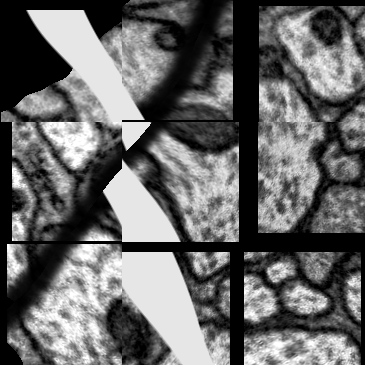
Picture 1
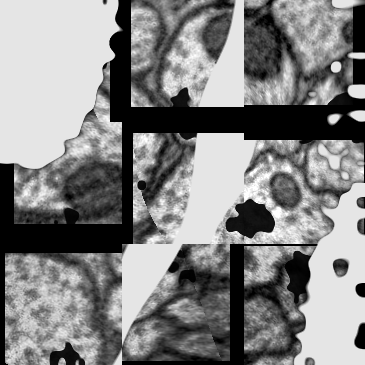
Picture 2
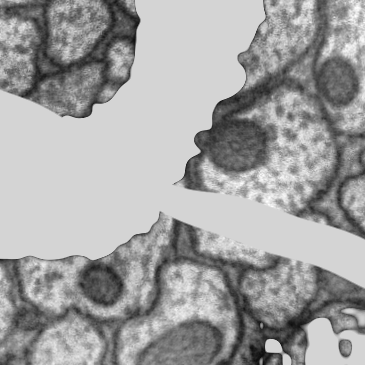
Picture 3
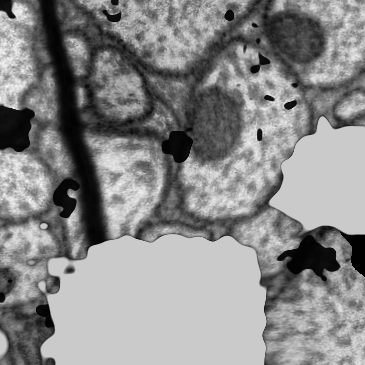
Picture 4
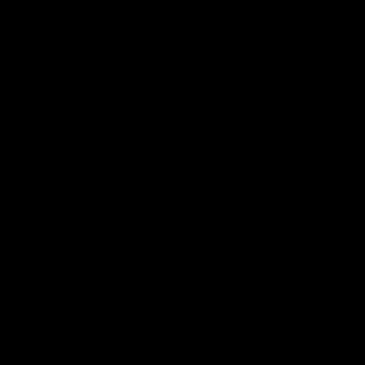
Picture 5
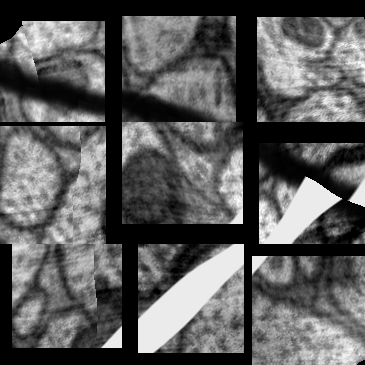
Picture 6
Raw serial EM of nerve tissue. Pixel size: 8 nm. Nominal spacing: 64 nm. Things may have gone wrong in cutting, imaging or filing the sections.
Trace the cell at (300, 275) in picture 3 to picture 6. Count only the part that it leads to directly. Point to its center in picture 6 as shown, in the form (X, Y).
(31, 181)

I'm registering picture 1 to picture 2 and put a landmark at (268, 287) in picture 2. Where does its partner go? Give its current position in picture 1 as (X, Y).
(319, 181)

